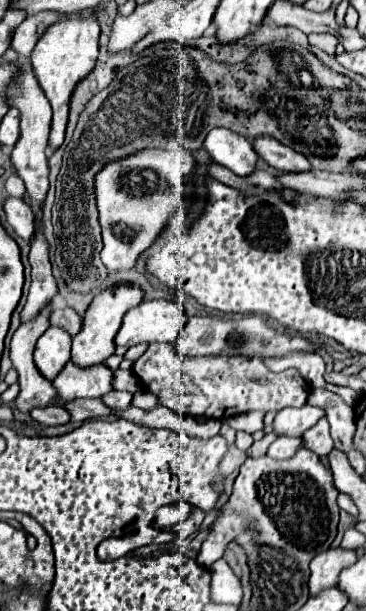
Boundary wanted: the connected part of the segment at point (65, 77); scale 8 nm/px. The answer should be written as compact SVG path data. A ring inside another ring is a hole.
M96 16L88 18L64 18L52 24L42 38L38 40L30 60L34 74L38 78L40 88L44 90L50 106L52 106L52 130L50 130L50 144L56 150L64 142L66 126L68 126L68 112L70 112L70 98L76 86L92 72L96 58L98 58L98 36L100 24Z

